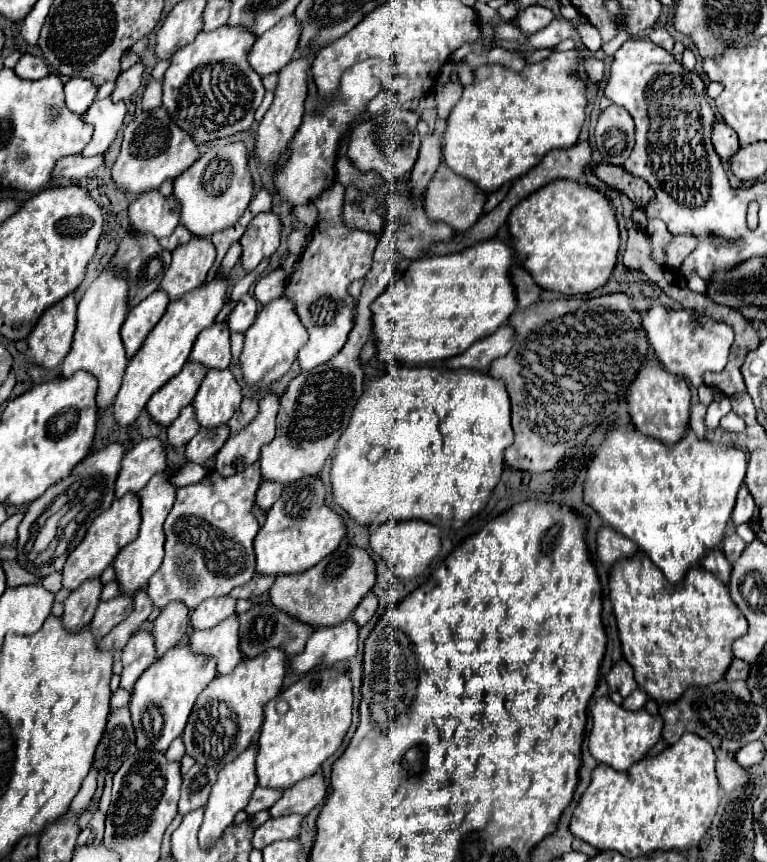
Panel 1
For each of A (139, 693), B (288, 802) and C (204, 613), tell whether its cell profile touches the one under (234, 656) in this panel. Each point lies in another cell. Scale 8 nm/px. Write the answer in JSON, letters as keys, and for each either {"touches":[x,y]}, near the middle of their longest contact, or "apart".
{"A":{"touches":[204,656]},"B":"apart","C":{"touches":[216,625]}}

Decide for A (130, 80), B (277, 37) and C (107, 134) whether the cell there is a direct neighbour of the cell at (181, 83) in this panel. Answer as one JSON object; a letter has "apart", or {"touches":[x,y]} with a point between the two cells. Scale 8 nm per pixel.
{"A":"apart","B":{"touches":[248,61]},"C":"apart"}

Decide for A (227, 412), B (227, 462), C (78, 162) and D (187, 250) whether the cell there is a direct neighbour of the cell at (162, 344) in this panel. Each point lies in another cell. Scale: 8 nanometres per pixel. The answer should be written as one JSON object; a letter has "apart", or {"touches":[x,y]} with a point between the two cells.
{"A":"apart","B":"apart","C":"apart","D":{"touches":[187,292]}}

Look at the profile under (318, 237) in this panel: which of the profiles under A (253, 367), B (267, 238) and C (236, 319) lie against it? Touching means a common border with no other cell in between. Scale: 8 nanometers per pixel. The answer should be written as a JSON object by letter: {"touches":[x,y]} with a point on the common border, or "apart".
{"A":{"touches":[299,321]},"B":"apart","C":"apart"}

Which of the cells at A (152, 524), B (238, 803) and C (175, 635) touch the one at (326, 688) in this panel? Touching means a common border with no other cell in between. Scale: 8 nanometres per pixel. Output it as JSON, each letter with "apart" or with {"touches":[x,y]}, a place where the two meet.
{"A":"apart","B":{"touches":[254,763]},"C":"apart"}

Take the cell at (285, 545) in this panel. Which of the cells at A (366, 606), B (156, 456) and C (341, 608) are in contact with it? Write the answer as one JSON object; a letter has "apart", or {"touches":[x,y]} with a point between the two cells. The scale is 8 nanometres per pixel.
{"A":"apart","B":"apart","C":{"touches":[314,565]}}

